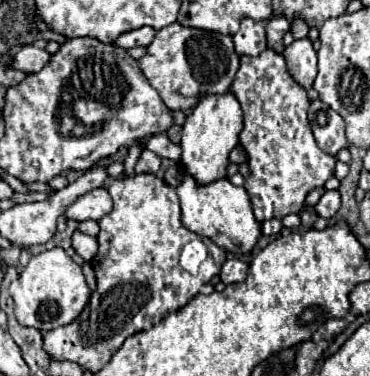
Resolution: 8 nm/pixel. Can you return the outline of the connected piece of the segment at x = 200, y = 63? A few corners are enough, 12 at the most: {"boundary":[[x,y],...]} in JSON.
{"boundary":[[175,22],[139,64],[171,110],[229,92],[231,36]]}

